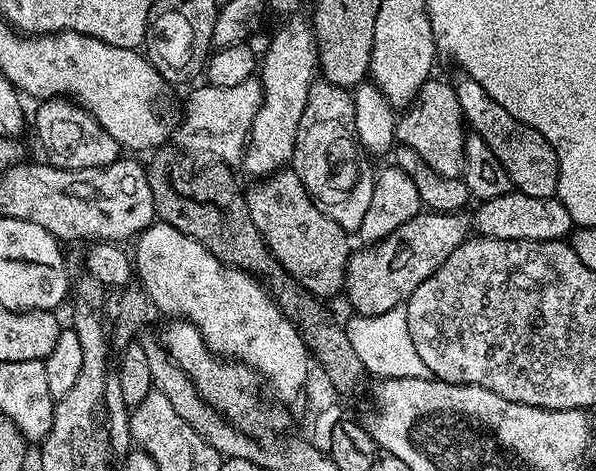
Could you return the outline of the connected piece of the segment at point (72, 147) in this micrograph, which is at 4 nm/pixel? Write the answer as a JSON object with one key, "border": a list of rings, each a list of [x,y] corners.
{"border":[[[69,98],[44,100],[37,105],[34,116],[32,112],[32,128],[38,131],[38,140],[46,151],[45,159],[60,168],[102,168],[119,159],[120,146],[96,122],[96,118],[85,112],[78,104]]]}

